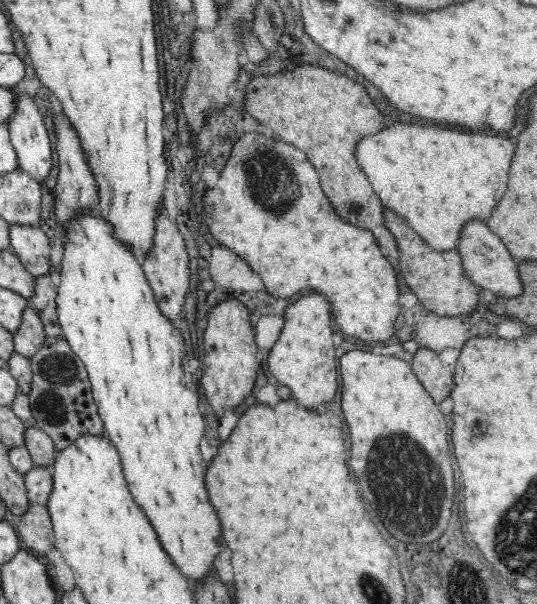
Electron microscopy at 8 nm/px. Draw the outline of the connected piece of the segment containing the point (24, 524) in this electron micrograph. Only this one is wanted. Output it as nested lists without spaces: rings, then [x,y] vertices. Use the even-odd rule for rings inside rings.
[[[29,503],[26,511],[19,517],[16,529],[19,529],[20,541],[38,554],[54,548],[55,535],[46,505]]]

